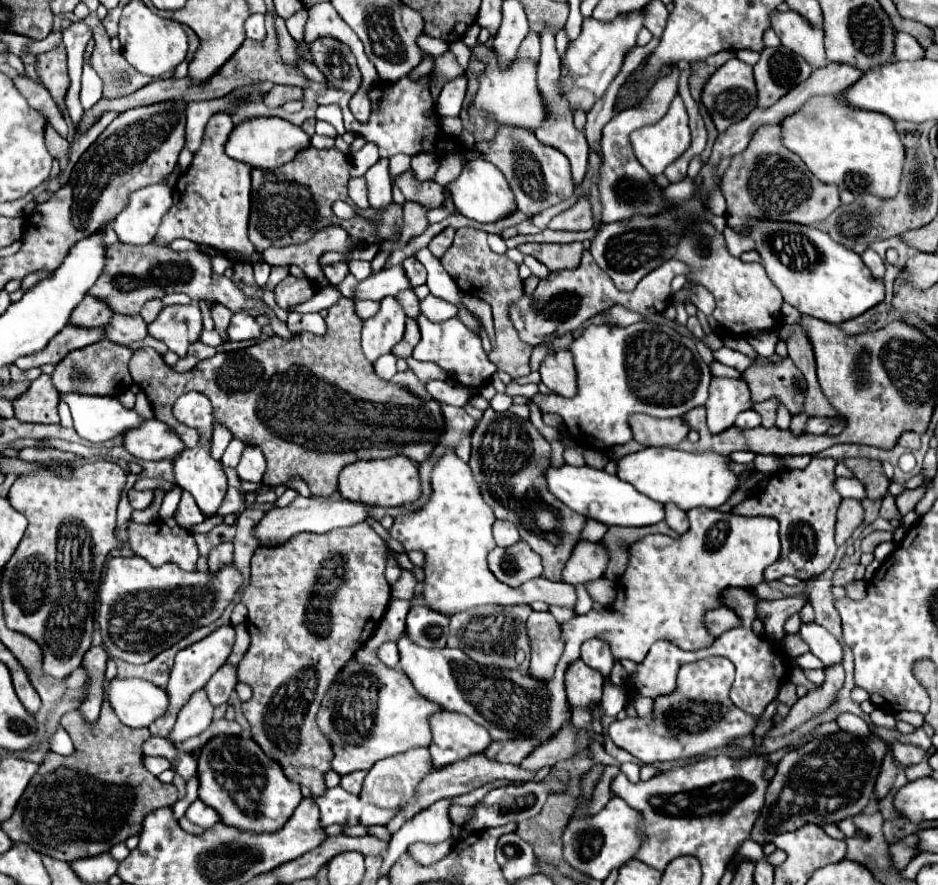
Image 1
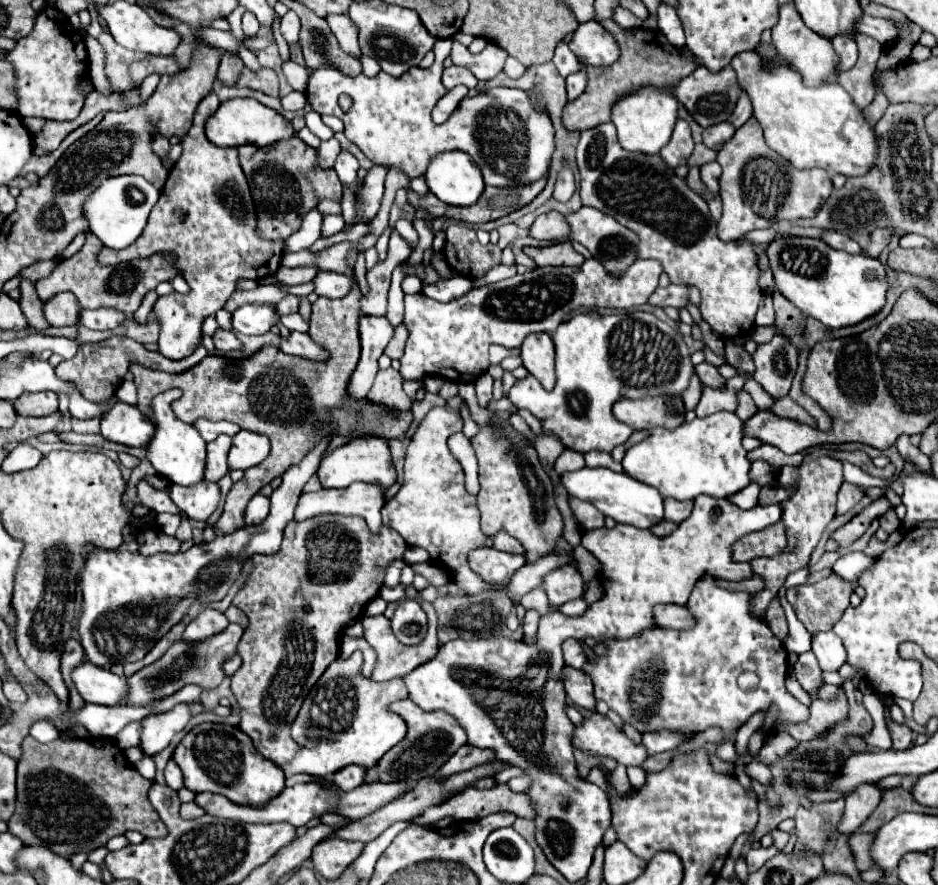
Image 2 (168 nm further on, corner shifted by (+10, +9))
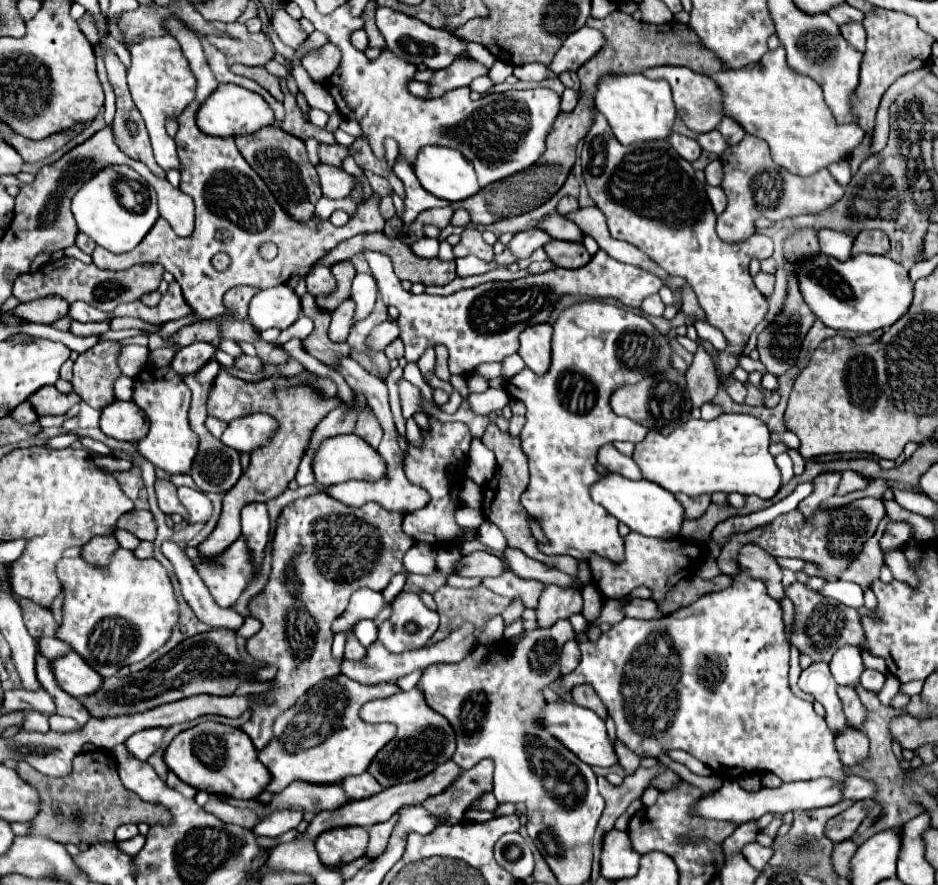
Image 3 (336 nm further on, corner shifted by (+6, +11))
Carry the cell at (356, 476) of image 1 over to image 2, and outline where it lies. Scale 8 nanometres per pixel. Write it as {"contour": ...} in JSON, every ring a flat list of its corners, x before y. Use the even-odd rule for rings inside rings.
{"contour":[[356,438,328,452,316,472,322,488,346,488,352,482,368,482,390,488,396,482,396,470,390,458,390,448,382,438]]}

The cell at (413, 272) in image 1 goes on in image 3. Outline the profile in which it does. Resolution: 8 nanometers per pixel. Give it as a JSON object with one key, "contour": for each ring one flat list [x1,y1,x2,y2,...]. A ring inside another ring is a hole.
{"contour":[[388,318,380,326,376,326,368,338,368,348,370,350,384,350,392,340,396,340,400,334,398,320]]}

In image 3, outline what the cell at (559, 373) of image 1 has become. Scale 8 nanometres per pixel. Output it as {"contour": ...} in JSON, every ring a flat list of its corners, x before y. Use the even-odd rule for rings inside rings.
{"contour":[[536,324,536,326,526,328,520,334,518,354,522,356,526,366,536,374,548,372,548,368,552,364,550,338,552,338,552,326,550,324]]}

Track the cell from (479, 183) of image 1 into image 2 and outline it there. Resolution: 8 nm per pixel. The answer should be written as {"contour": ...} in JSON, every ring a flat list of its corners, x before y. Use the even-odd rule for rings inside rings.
{"contour":[[460,150,432,156,424,178,430,192,452,206,472,206,484,190,480,168]]}

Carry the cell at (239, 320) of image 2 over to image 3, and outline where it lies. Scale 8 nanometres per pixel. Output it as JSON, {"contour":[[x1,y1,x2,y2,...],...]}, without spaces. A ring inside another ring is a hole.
{"contour":[[286,284,260,290,248,306,248,320,256,330,284,330,300,316,300,298]]}

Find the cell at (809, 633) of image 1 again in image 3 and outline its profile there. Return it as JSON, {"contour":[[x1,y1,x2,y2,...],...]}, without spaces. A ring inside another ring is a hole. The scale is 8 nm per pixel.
{"contour":[[842,646,834,652,830,660,830,670,840,686,856,686,860,680,860,674,864,672,864,664,860,658,860,650,856,646]]}

